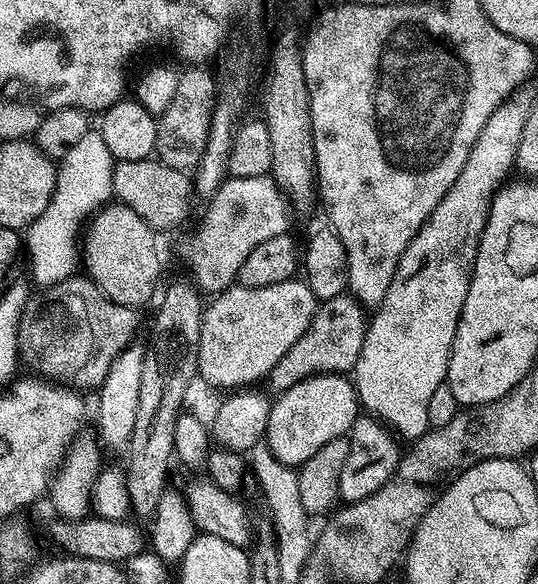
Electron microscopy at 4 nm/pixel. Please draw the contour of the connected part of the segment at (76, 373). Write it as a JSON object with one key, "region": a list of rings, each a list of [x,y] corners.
{"region":[[[73,274],[53,288],[33,295],[25,306],[18,330],[23,363],[37,368],[34,370],[41,377],[53,382],[77,390],[99,389],[114,358],[133,339],[136,315],[133,309],[106,299],[87,275]]]}

